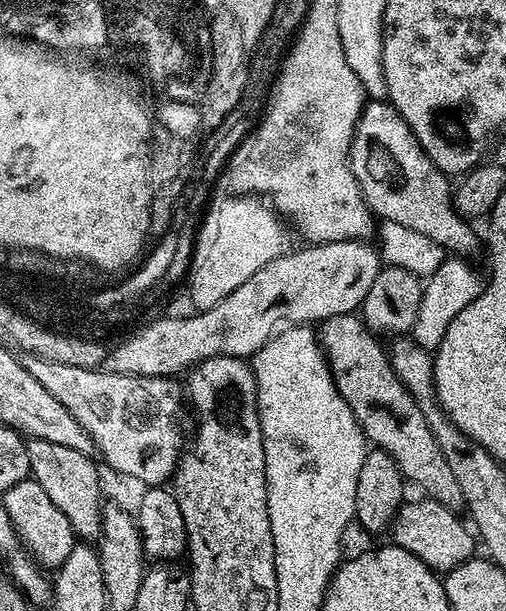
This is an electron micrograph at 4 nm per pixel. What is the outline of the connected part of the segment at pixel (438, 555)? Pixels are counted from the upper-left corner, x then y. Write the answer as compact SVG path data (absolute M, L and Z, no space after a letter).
M430 498L418 499L408 499L395 513L389 529L390 539L399 547L409 550L417 558L421 558L421 562L425 562L425 566L432 568L436 574L452 572L457 566L472 559L476 555L475 544L477 548L477 540L472 529L470 527L467 529L455 517L458 515L452 509L441 506L441 502Z

